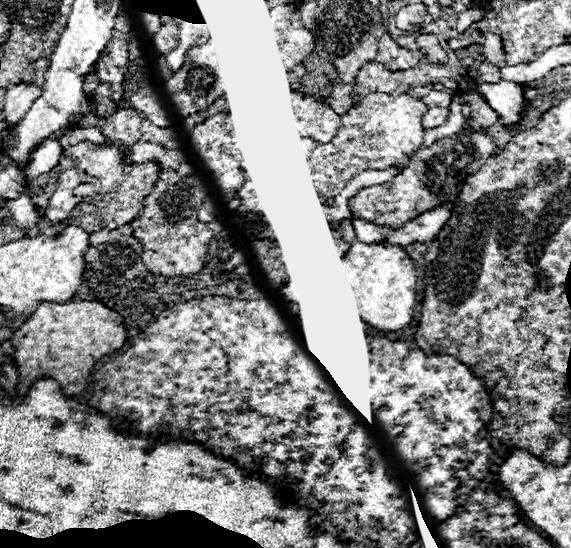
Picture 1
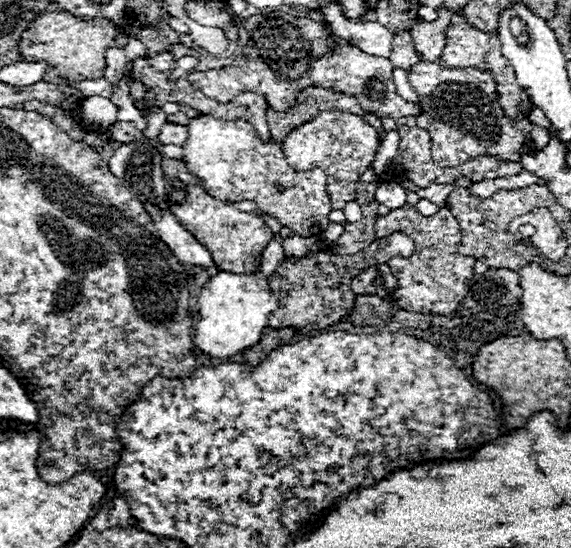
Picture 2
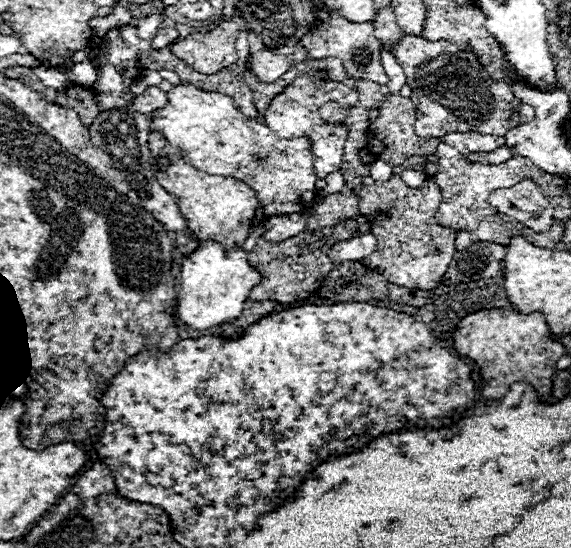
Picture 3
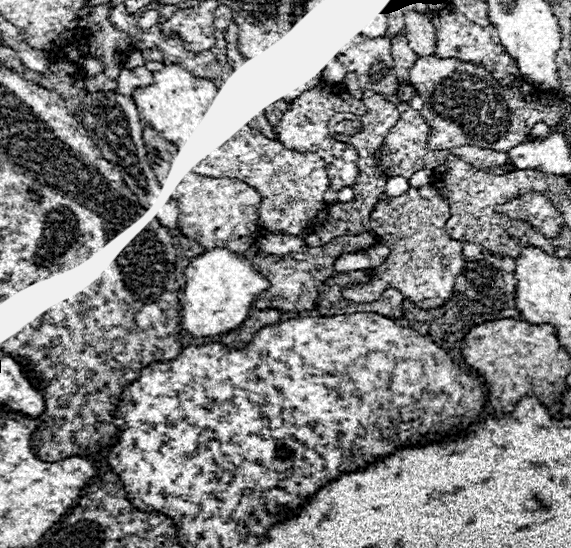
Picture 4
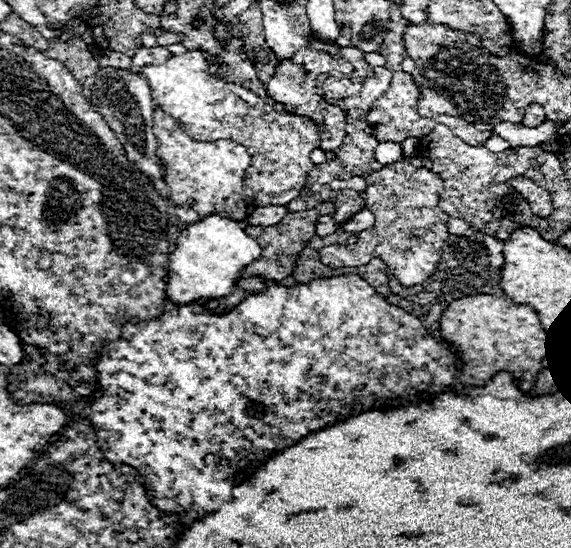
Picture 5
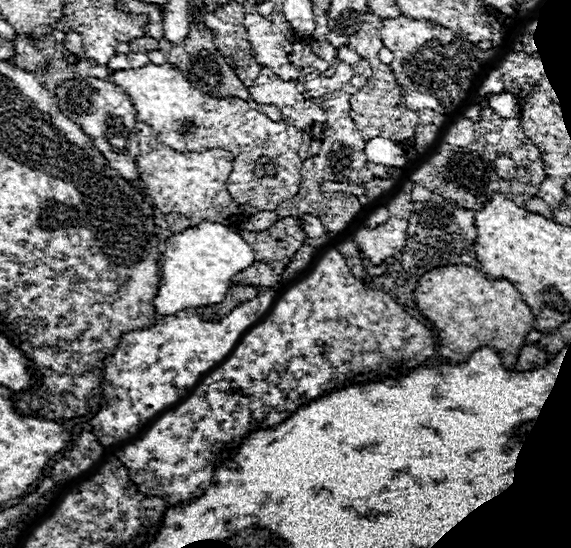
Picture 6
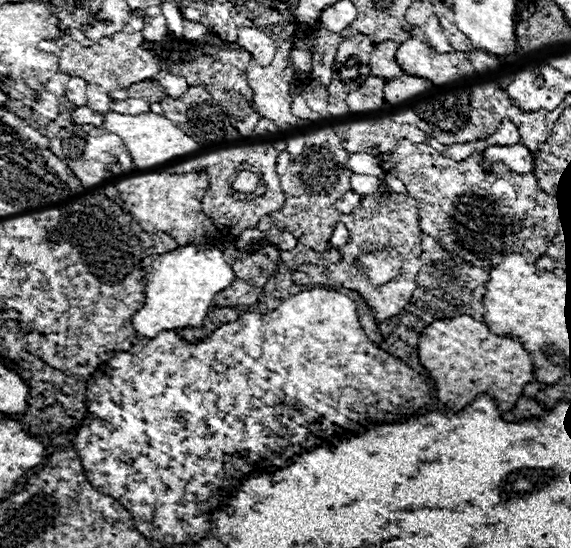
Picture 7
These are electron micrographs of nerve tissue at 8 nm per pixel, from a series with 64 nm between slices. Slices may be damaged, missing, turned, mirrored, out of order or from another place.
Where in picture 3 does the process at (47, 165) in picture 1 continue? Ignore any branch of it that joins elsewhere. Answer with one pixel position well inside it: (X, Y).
(540, 140)

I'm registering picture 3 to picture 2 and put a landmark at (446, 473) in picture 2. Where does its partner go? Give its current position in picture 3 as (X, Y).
(426, 443)

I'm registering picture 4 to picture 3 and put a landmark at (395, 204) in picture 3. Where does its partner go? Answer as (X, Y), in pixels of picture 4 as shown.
(405, 217)

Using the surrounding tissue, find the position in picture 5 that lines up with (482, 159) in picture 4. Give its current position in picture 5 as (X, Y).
(472, 132)

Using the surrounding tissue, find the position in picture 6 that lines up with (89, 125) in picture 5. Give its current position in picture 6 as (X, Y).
(69, 134)

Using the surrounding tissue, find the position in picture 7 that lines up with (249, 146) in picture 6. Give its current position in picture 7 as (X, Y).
(230, 159)

